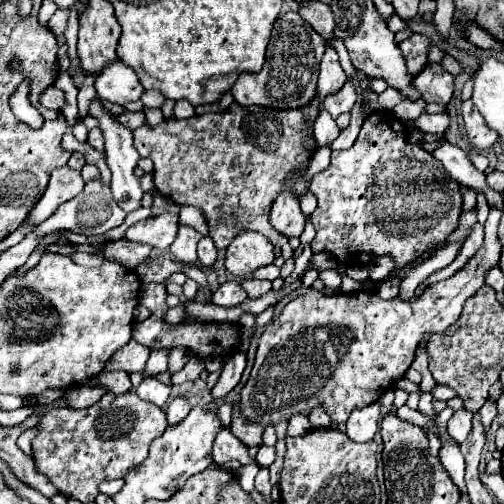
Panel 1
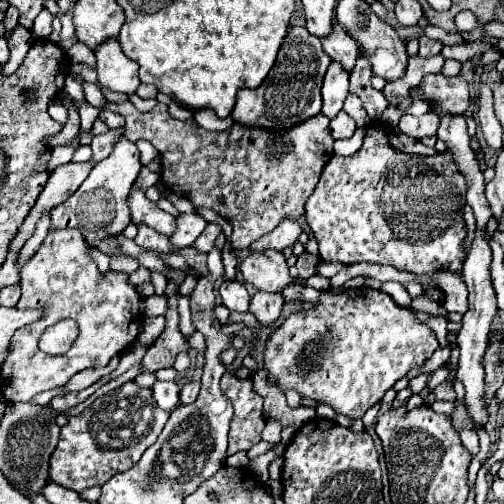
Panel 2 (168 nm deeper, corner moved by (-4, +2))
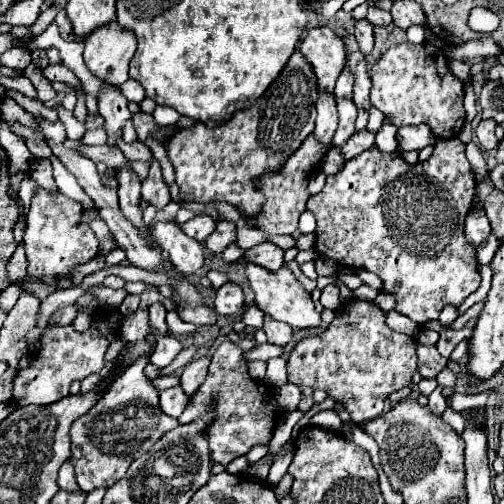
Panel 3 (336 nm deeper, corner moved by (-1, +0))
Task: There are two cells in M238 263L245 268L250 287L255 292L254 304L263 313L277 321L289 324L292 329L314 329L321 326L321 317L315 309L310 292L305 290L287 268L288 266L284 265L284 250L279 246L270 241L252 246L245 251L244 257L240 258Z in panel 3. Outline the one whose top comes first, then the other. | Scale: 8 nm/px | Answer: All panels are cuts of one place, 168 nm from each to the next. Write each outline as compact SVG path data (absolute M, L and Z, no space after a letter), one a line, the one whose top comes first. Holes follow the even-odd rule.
M270 241L252 246L245 251L244 257L266 270L280 270L284 266L284 250Z
M245 257L240 258L238 263L245 268L250 287L255 292L254 304L263 313L268 314L268 316L273 317L277 321L289 324L292 329L314 329L321 326L321 317L315 309L310 292L307 292L297 281L291 270L287 268L288 266L281 266L280 270L266 270L254 262L247 261Z

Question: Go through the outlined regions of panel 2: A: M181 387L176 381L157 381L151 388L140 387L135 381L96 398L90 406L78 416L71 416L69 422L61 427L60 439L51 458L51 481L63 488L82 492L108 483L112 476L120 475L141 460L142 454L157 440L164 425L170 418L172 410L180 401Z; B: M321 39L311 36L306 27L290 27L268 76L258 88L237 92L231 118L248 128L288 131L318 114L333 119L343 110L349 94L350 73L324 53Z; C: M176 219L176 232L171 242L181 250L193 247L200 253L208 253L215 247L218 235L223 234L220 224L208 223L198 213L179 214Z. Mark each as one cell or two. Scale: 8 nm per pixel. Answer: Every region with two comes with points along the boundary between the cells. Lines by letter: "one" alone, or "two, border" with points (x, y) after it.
A: two, border (152, 387), (155, 403), (170, 413)
B: two, border (333, 61), (328, 66), (322, 79), (320, 89), (321, 113)
C: two, border (209, 223), (193, 241), (193, 246)

